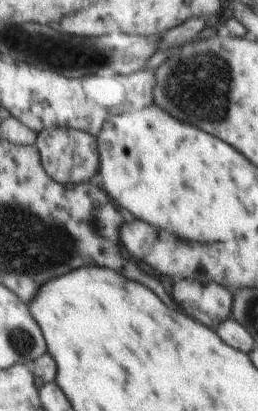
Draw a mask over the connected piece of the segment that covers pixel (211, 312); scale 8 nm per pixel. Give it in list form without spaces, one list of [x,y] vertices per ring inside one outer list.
[[[180,280],[174,284],[172,288],[172,296],[178,302],[178,306],[182,308],[182,312],[186,316],[196,318],[198,322],[202,322],[213,331],[217,330],[217,326],[226,319],[231,317],[231,308],[233,305],[233,294],[222,285],[216,283],[203,283],[198,280]]]

